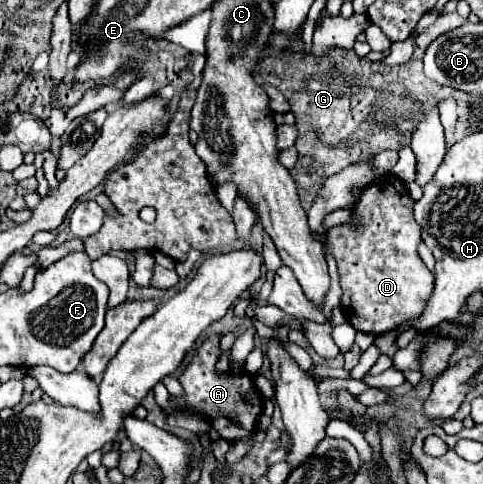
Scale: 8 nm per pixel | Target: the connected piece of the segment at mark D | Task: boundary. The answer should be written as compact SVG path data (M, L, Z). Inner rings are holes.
M382 175L372 185L368 185L354 209L354 217L360 223L360 229L354 231L348 225L338 225L328 229L328 251L334 255L340 271L340 285L342 285L342 303L340 309L348 323L362 333L382 335L396 329L400 323L418 317L424 309L424 301L430 297L434 289L434 275L422 263L416 245L422 241L420 227L412 217L414 201L406 193L402 181L394 175Z

